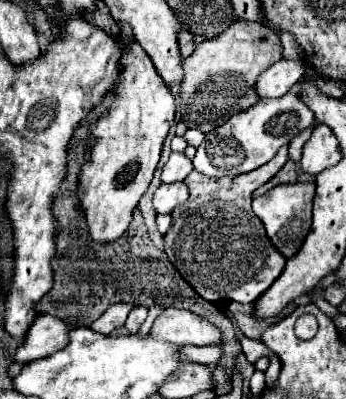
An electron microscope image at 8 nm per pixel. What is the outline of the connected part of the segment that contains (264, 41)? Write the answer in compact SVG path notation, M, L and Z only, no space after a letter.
M236 20L220 36L198 44L196 50L182 60L184 80L180 92L180 112L184 124L208 134L232 114L260 102L258 94L254 92L254 82L266 68L270 68L278 60L282 60L280 36L276 32L270 32L270 28L264 28L260 22Z

